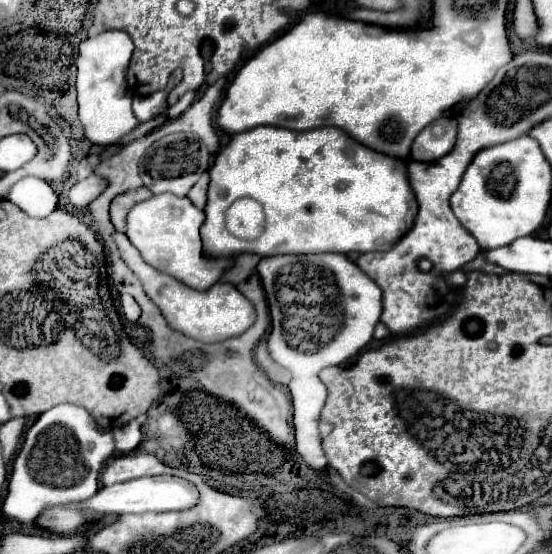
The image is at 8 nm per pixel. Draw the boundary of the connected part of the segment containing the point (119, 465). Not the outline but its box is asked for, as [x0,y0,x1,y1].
[101,454,175,484]

